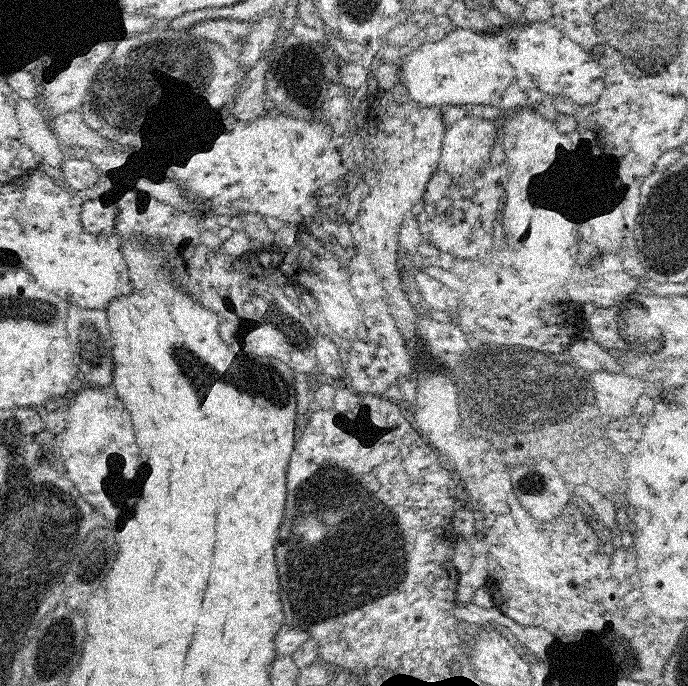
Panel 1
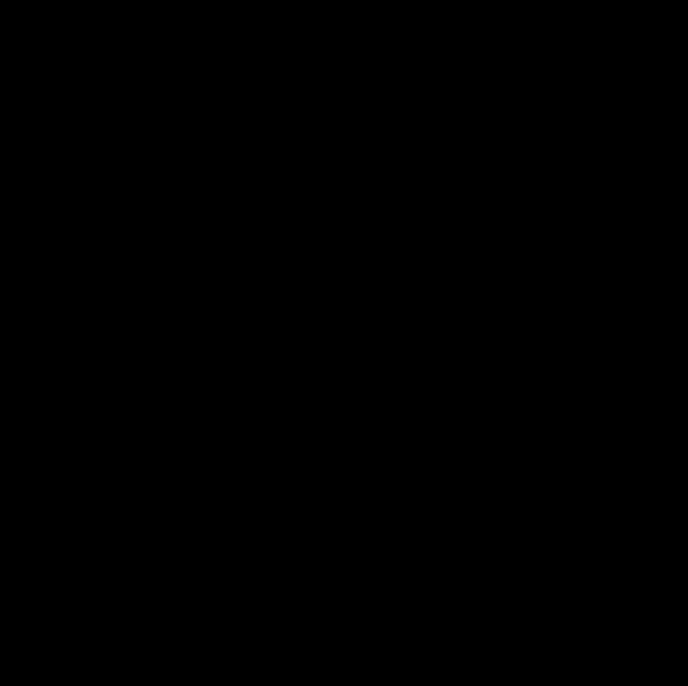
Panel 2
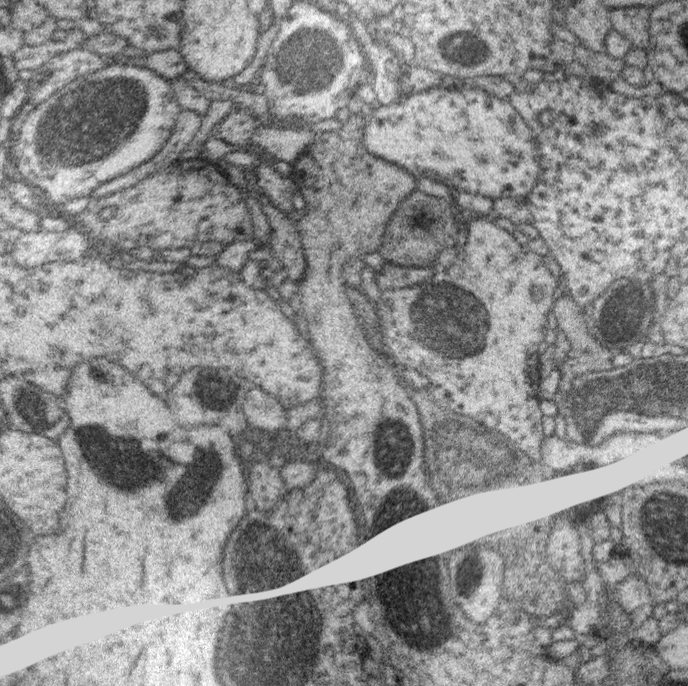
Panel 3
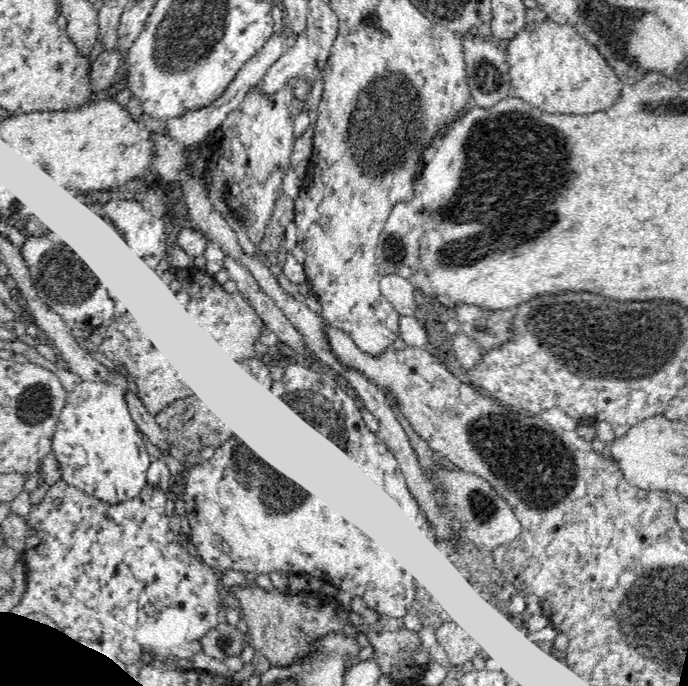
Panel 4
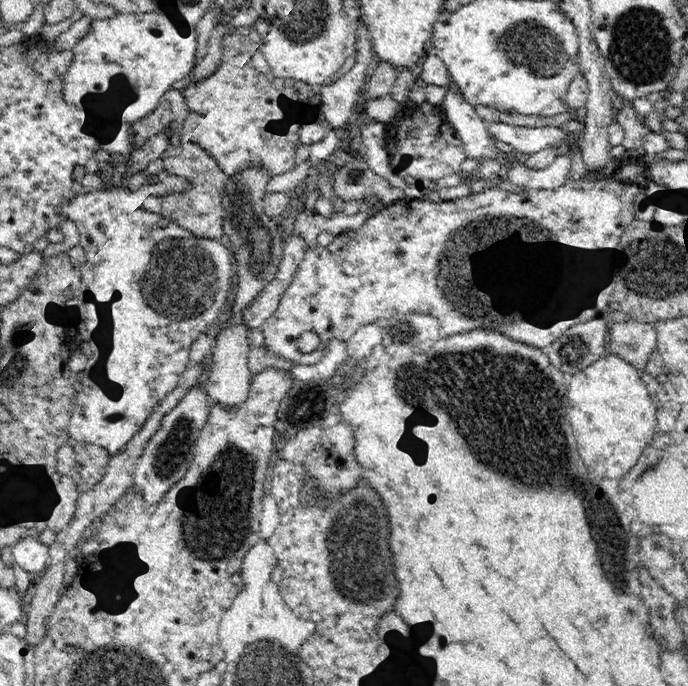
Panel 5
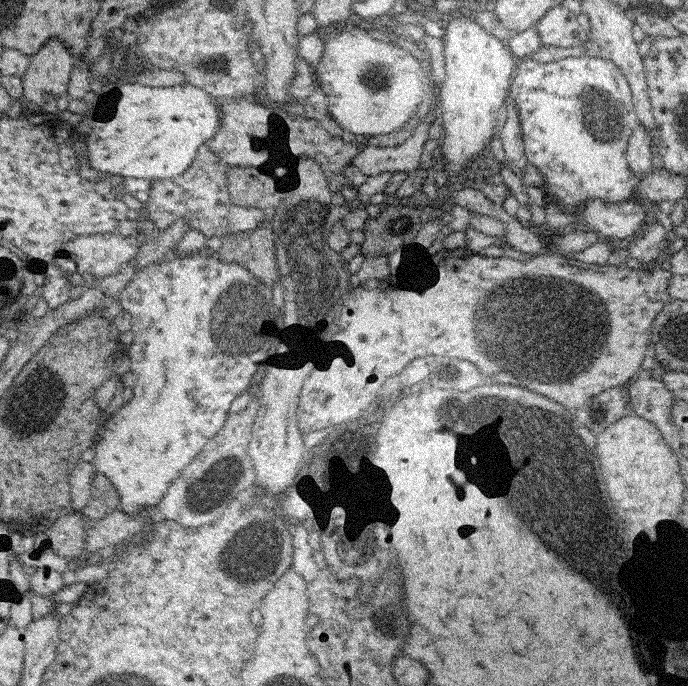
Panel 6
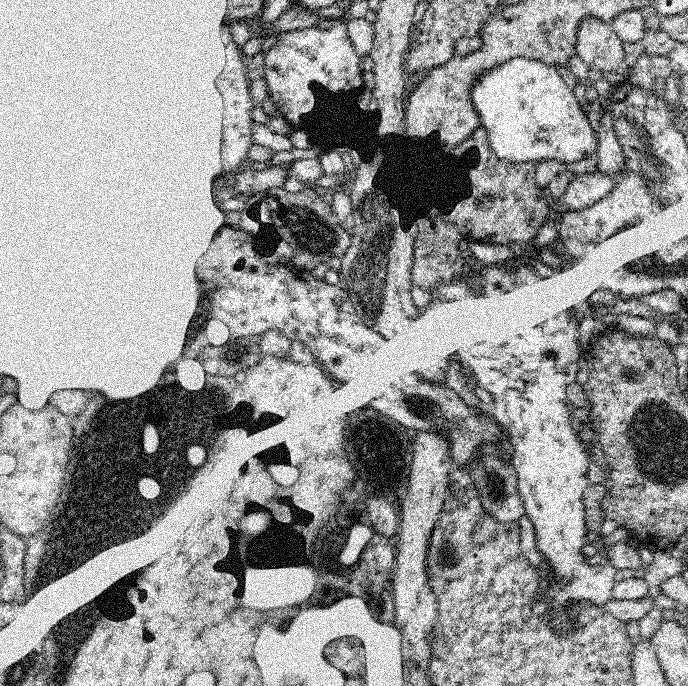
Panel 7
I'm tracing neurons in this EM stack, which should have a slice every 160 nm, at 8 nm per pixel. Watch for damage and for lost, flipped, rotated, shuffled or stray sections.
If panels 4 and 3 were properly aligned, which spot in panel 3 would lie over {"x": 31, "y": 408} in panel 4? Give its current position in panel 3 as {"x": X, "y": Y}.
{"x": 453, "y": 47}

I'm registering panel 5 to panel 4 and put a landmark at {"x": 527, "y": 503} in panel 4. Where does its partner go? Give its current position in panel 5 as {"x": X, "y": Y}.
{"x": 179, "y": 522}

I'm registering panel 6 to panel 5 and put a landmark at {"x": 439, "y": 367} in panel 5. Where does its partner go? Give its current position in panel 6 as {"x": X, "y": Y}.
{"x": 478, "y": 411}

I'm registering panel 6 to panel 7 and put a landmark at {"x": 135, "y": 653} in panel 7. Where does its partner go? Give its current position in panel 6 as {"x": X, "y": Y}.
{"x": 561, "y": 637}

